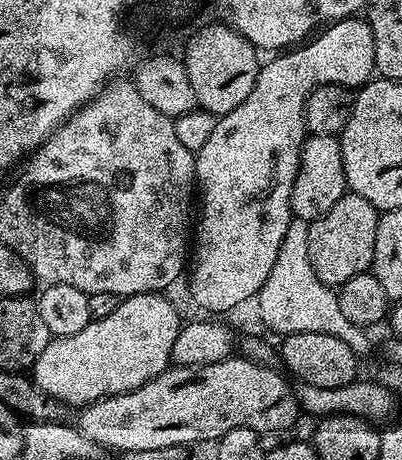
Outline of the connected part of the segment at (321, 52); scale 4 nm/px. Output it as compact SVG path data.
M350 18L348 20L335 20L332 24L322 27L320 31L316 33L307 43L304 43L301 47L294 47L292 50L286 51L284 54L277 54L274 60L269 60L260 65L259 71L257 73L257 77L255 78L255 86L251 86L251 94L247 94L247 98L245 99L238 108L235 110L231 110L230 112L225 113L224 116L218 119L217 125L215 126L215 130L211 130L211 138L207 138L207 143L204 144L203 150L199 150L195 153L195 184L199 189L199 200L201 196L201 225L196 225L195 228L195 239L191 244L191 267L187 272L187 280L189 276L189 296L194 300L195 303L198 304L199 307L202 308L202 313L205 314L221 314L217 312L229 312L232 308L237 308L240 304L245 304L254 299L257 295L257 291L263 286L263 282L267 282L267 274L271 274L271 266L275 266L275 258L279 258L279 250L283 246L283 242L285 241L285 235L287 234L287 230L289 229L289 221L294 219L293 211L291 210L291 190L293 189L293 183L295 182L295 174L299 170L299 158L301 157L301 146L305 143L307 139L307 133L305 131L305 103L307 102L307 98L312 94L314 88L318 88L319 86L327 86L328 84L334 84L335 86L339 86L340 88L347 88L350 90L360 89L362 86L369 83L371 77L375 72L375 40L373 35L371 34L371 26L369 25L368 19L365 18Z

